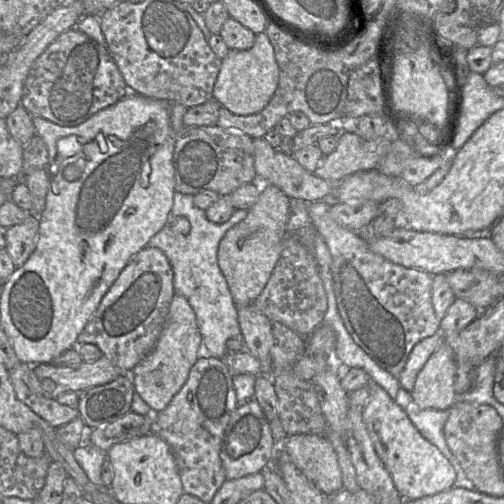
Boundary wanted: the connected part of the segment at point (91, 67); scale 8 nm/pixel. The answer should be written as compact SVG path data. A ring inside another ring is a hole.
M75 27L61 33L35 60L24 83L21 105L32 115L59 126L77 126L128 93L128 87L107 47Z

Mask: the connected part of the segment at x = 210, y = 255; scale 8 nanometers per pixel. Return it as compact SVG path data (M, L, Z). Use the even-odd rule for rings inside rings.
M174 192L171 216L166 225L149 240L147 246L164 252L173 269L175 293L184 296L195 313L202 337L200 356L222 359L235 352L228 351L228 339L238 340L244 349L244 338L238 322L237 307L218 264L218 246L226 232L246 218L248 209L236 209L228 221L216 224L208 220L205 210L194 204L193 196ZM180 216L186 217L191 225L190 232L186 235L175 233L170 224L175 217Z

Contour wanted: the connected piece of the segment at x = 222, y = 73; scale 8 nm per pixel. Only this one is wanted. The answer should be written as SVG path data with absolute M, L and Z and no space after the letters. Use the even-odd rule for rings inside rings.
M256 34L253 46L248 50L229 50L221 60L221 67L213 87L213 98L230 112L247 116L262 111L278 86L279 67L274 48L267 34Z

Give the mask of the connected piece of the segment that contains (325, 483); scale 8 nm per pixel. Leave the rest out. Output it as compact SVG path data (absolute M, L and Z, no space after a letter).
M297 434L280 442L280 448L290 456L294 465L322 493L331 496L343 489L342 473L331 443L323 435Z

